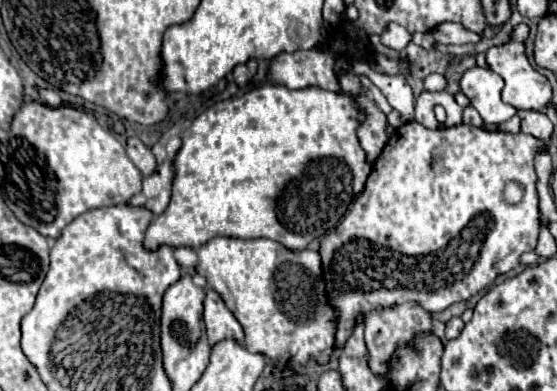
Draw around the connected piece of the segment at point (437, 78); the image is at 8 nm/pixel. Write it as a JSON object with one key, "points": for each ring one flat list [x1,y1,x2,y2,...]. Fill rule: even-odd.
{"points":[[430,74,424,80,424,88,430,92,440,92,446,88,446,78,442,74]]}

